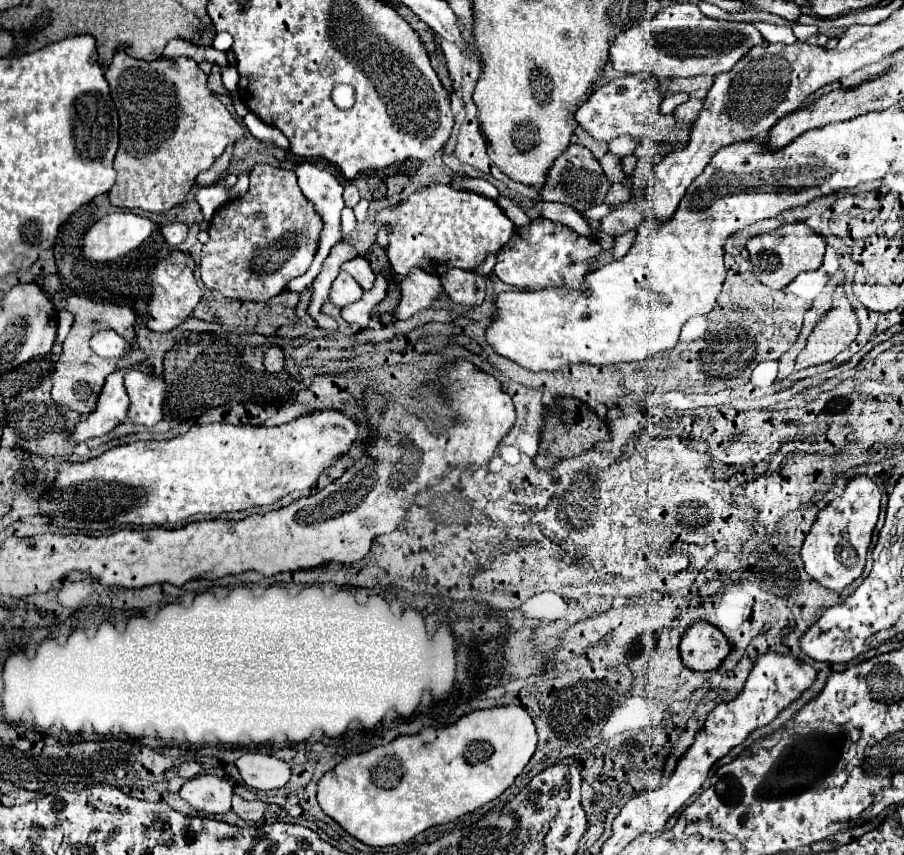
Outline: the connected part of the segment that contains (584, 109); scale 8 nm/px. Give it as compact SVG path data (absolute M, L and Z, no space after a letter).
M646 72L622 76L618 80L612 80L604 86L600 86L576 112L576 120L582 128L586 128L596 140L610 142L616 136L630 134L630 136L642 136L642 144L636 148L634 156L650 156L652 160L658 160L656 148L662 142L670 142L674 148L680 148L686 144L688 128L690 124L678 124L672 116L660 114L660 90L658 90L658 78Z

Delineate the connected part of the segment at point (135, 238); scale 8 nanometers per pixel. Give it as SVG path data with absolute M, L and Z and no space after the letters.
M114 212L100 218L84 236L82 254L94 262L114 262L142 246L160 222L130 212Z

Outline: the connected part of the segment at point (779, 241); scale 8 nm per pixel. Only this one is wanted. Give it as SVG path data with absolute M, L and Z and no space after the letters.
M792 222L772 232L764 232L764 234L748 238L746 248L750 252L750 264L756 278L766 286L772 286L774 290L780 290L788 282L792 282L800 272L818 270L822 266L826 242L824 242L824 236L810 230L804 222Z

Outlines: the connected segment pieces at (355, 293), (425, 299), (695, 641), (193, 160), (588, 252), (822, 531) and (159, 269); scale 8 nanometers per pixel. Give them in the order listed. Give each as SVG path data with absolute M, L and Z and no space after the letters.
M340 272L336 282L330 288L330 302L338 308L344 308L344 306L358 302L362 298L362 294L364 294L362 286L350 274Z
M414 268L414 270L410 270L410 274L406 274L406 278L398 278L398 288L400 288L402 298L392 314L396 316L396 320L408 320L410 316L418 314L420 310L430 308L432 302L440 296L440 278L434 274L426 274L424 270Z
M694 622L680 638L682 660L692 670L714 670L728 656L728 652L728 640L708 622Z
M124 50L116 52L106 68L106 80L112 90L112 100L120 114L120 148L114 160L114 170L118 172L116 186L108 192L110 202L120 208L140 208L146 212L166 212L172 206L186 200L196 176L208 170L216 156L222 156L226 146L234 140L244 140L246 130L232 116L232 112L222 106L222 102L206 88L206 74L190 58L166 60L158 58L154 62L136 60Z
M536 220L526 228L514 228L514 234L506 246L498 252L494 274L510 286L522 290L542 290L552 286L578 288L588 274L588 264L602 252L600 244L592 238L580 236L568 226L552 220Z
M854 476L846 482L842 496L834 498L824 510L818 512L814 526L806 534L800 550L804 570L822 586L840 592L852 580L856 580L866 564L868 546L872 540L872 530L878 520L882 492L876 482L868 476Z
M170 250L164 260L160 260L150 272L150 284L152 284L152 296L148 300L148 328L156 332L168 332L176 326L180 326L196 308L200 302L200 286L194 278L194 258L182 250Z

